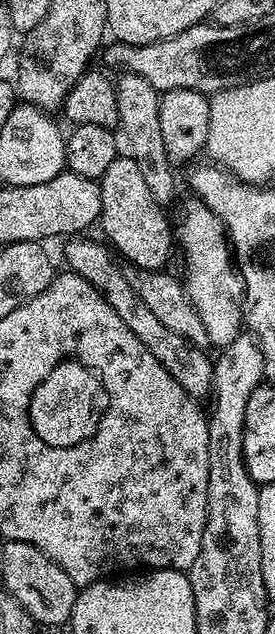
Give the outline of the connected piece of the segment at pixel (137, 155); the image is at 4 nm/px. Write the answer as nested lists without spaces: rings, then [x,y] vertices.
[[[124,73],[118,76],[116,89],[119,124],[115,141],[119,156],[132,159],[137,164],[153,199],[164,209],[170,208],[177,195],[177,181],[174,164],[168,158],[161,134],[160,94],[144,77]]]

